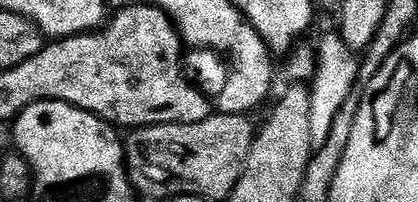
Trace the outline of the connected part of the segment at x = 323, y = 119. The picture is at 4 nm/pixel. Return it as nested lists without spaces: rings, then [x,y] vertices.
[[[340,32],[325,33],[317,41],[317,53],[309,45],[304,43],[298,44],[294,48],[291,56],[288,58],[289,66],[286,67],[285,73],[293,83],[309,83],[313,77],[313,85],[308,86],[309,94],[311,95],[311,139],[314,146],[327,143],[327,135],[331,135],[331,123],[335,123],[335,115],[339,115],[339,111],[343,107],[343,103],[347,103],[349,97],[354,96],[353,84],[358,84],[359,74],[361,71],[361,61],[358,54],[352,49],[347,49],[342,46]]]

